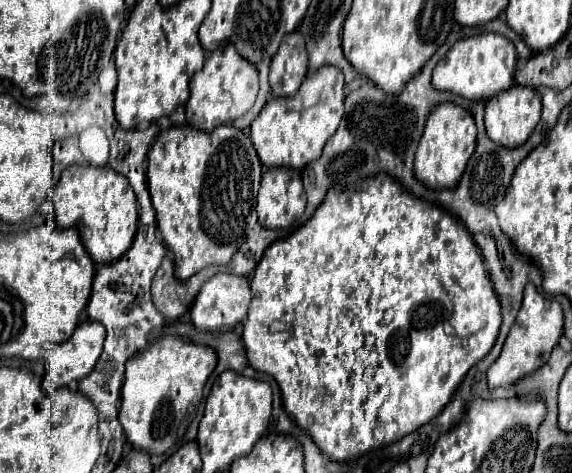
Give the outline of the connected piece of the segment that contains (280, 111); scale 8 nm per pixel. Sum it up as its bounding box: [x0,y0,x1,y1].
[251,65,343,169]

